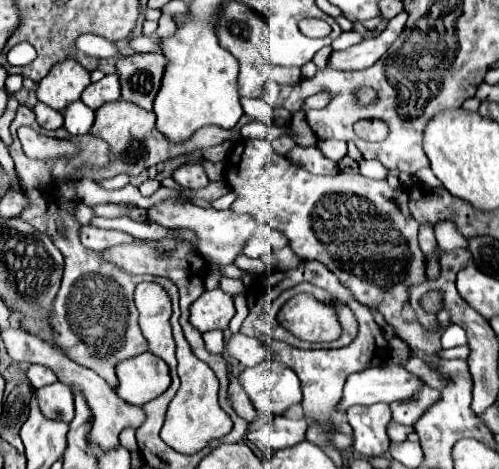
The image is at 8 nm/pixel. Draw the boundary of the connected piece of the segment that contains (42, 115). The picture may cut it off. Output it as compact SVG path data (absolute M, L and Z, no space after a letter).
M37 103L33 107L33 113L37 115L37 123L43 127L43 129L59 129L63 127L63 115L55 109L51 109L49 105L45 103Z

